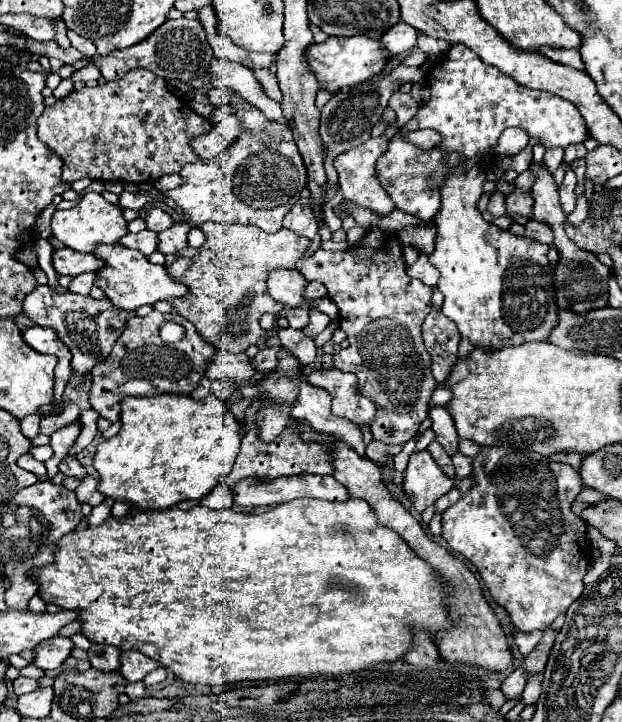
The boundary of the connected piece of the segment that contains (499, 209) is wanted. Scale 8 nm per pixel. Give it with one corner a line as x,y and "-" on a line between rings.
494,193
488,201
488,213
492,217
502,217
506,215
506,209
504,209
504,195
502,193

